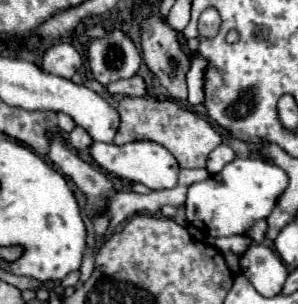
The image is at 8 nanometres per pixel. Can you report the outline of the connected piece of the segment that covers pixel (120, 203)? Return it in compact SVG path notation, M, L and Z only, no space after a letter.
M192 168L192 170L180 170L180 180L172 190L156 190L150 194L136 194L136 192L116 192L110 200L110 226L106 234L100 238L106 242L122 222L126 222L130 216L148 212L156 214L164 204L182 206L186 202L188 186L194 182L206 180L210 174L204 168Z

